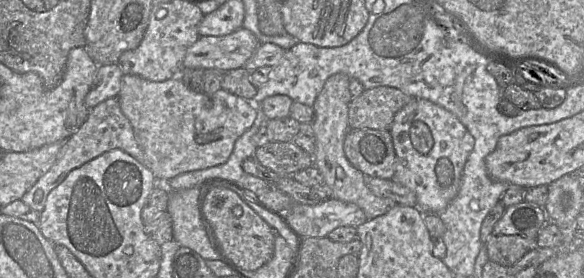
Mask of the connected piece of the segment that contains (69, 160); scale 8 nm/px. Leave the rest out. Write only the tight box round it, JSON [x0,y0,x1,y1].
[21,96,144,213]

